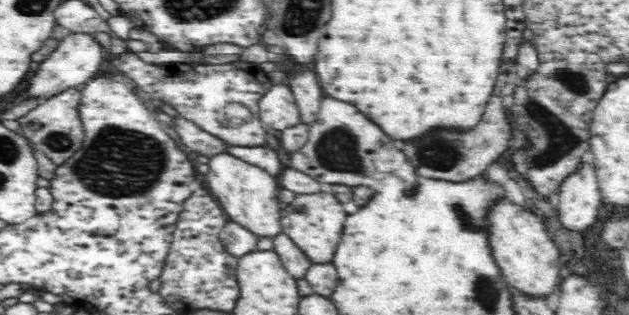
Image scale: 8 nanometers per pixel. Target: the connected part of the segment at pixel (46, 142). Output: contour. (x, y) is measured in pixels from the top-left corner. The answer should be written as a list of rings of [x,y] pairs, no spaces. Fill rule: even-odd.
[[[69,88],[57,96],[51,96],[43,104],[38,104],[18,120],[23,136],[30,141],[34,149],[43,152],[57,165],[63,164],[73,152],[77,152],[81,148],[81,140],[84,139],[81,132],[82,122],[77,120],[79,98],[81,98],[79,90]]]

